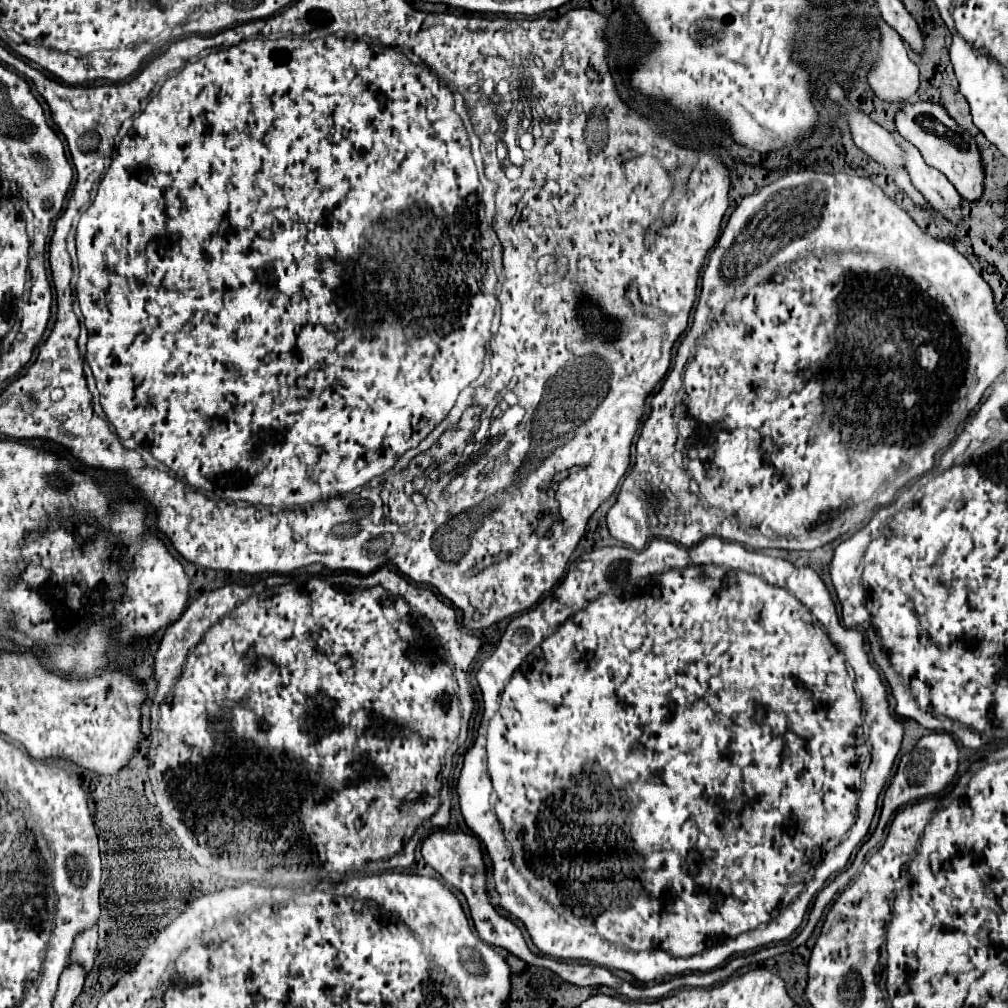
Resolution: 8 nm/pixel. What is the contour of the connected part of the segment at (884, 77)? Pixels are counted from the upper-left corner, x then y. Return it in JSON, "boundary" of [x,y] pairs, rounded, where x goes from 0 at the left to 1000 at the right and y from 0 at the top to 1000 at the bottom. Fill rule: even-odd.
{"boundary":[[[871,21],[871,25],[875,31],[875,47],[861,74],[861,82],[875,100],[895,104],[911,90],[911,66],[901,59],[893,35],[877,21]]]}

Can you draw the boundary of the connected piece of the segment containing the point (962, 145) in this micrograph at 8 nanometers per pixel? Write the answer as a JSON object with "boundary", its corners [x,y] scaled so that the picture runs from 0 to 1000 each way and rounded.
{"boundary":[[[923,100],[895,104],[895,108],[889,112],[889,128],[915,152],[923,166],[935,170],[940,176],[940,180],[958,199],[970,199],[976,193],[976,162],[972,148],[968,146],[964,134],[954,128],[935,104]]]}

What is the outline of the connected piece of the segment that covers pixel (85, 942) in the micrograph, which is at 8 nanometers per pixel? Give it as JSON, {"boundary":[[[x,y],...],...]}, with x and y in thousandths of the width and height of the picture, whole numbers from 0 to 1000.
{"boundary":[[[95,920],[79,926],[73,932],[73,943],[69,945],[67,959],[71,955],[77,955],[83,961],[83,965],[89,965],[89,961],[93,957],[93,949],[95,949],[95,934],[97,934],[97,922]]]}

